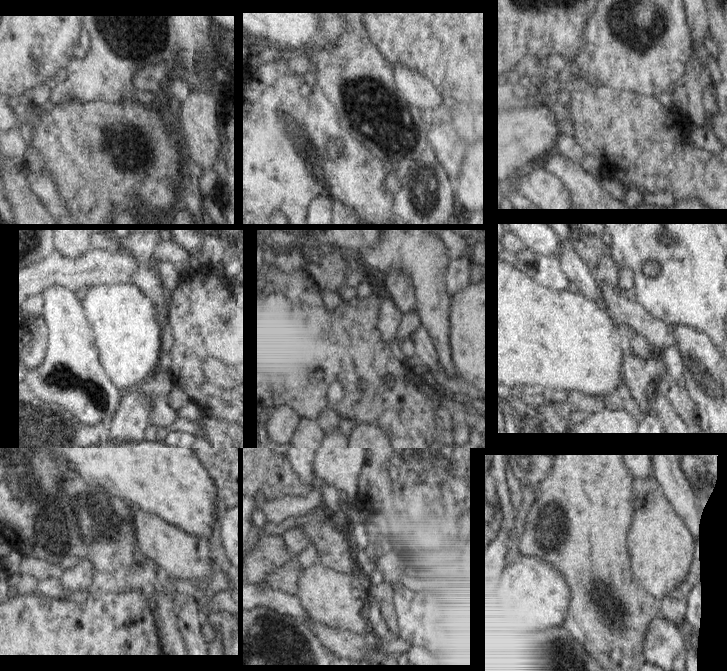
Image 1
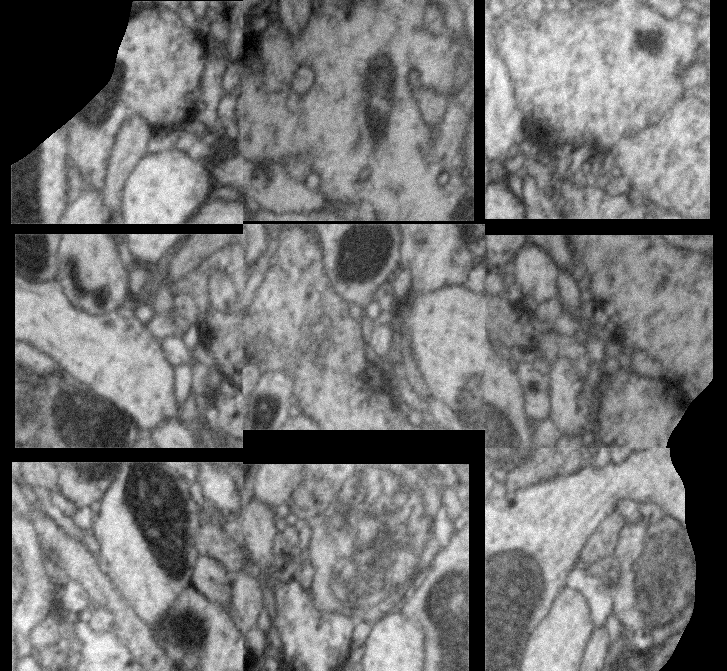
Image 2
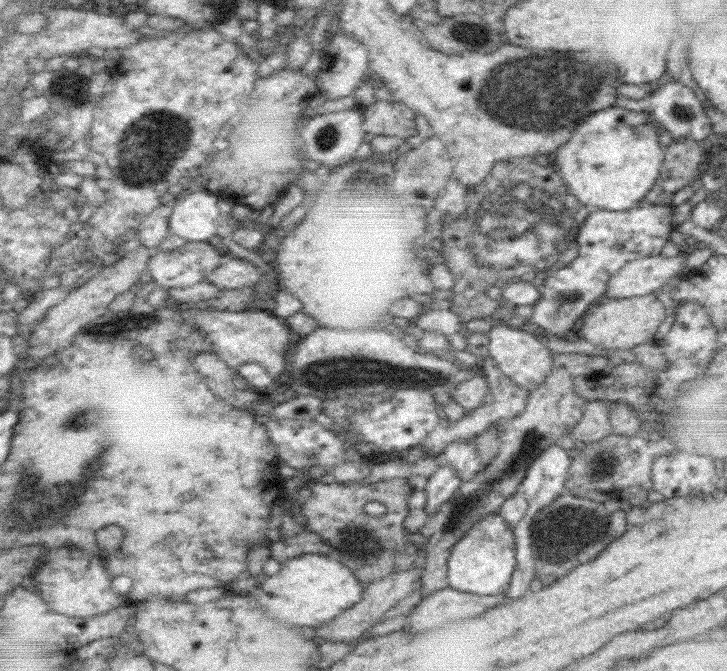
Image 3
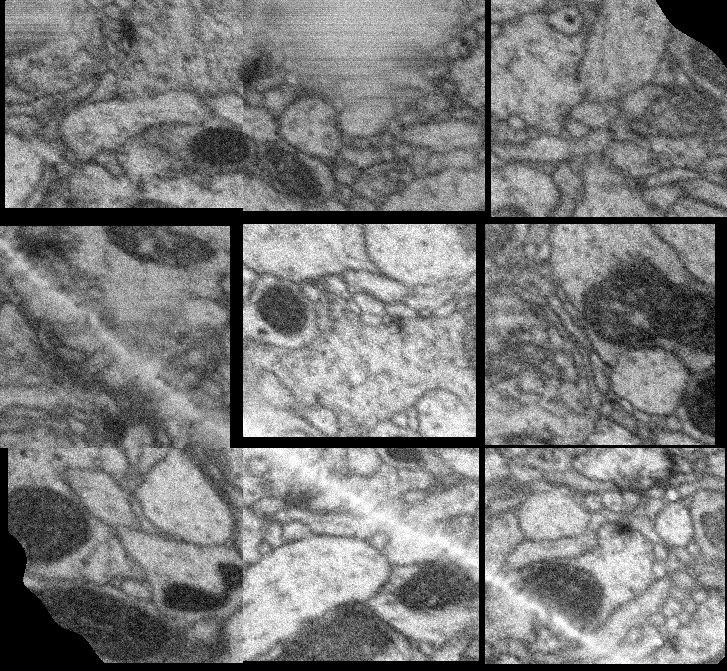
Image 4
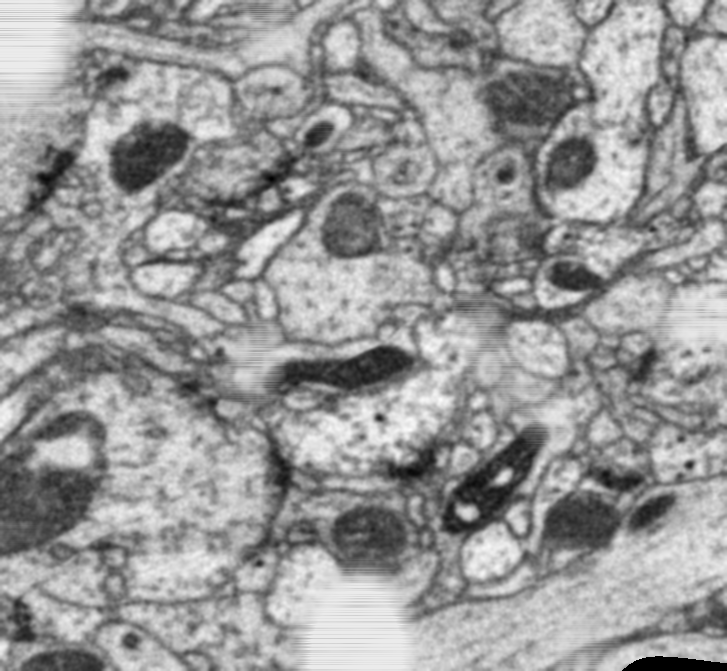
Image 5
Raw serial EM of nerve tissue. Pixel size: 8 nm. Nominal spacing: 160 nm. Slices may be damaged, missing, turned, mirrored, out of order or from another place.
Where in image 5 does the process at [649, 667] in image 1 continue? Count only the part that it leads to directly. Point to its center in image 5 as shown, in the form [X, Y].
[721, 81]

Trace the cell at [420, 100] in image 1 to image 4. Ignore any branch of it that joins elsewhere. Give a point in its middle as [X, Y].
[109, 125]

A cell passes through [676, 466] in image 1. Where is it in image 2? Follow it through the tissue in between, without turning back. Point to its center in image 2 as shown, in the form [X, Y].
[595, 652]

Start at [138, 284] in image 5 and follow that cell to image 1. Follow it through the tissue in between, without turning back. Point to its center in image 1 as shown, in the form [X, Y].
[505, 141]

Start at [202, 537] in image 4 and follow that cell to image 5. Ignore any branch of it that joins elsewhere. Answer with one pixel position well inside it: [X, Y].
[312, 589]

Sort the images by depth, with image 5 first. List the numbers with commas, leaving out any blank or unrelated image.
5, 3, 2, 4, 1

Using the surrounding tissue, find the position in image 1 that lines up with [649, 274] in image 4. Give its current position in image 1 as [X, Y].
[605, 525]

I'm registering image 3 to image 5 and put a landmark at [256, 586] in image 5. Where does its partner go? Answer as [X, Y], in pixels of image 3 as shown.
[244, 593]

